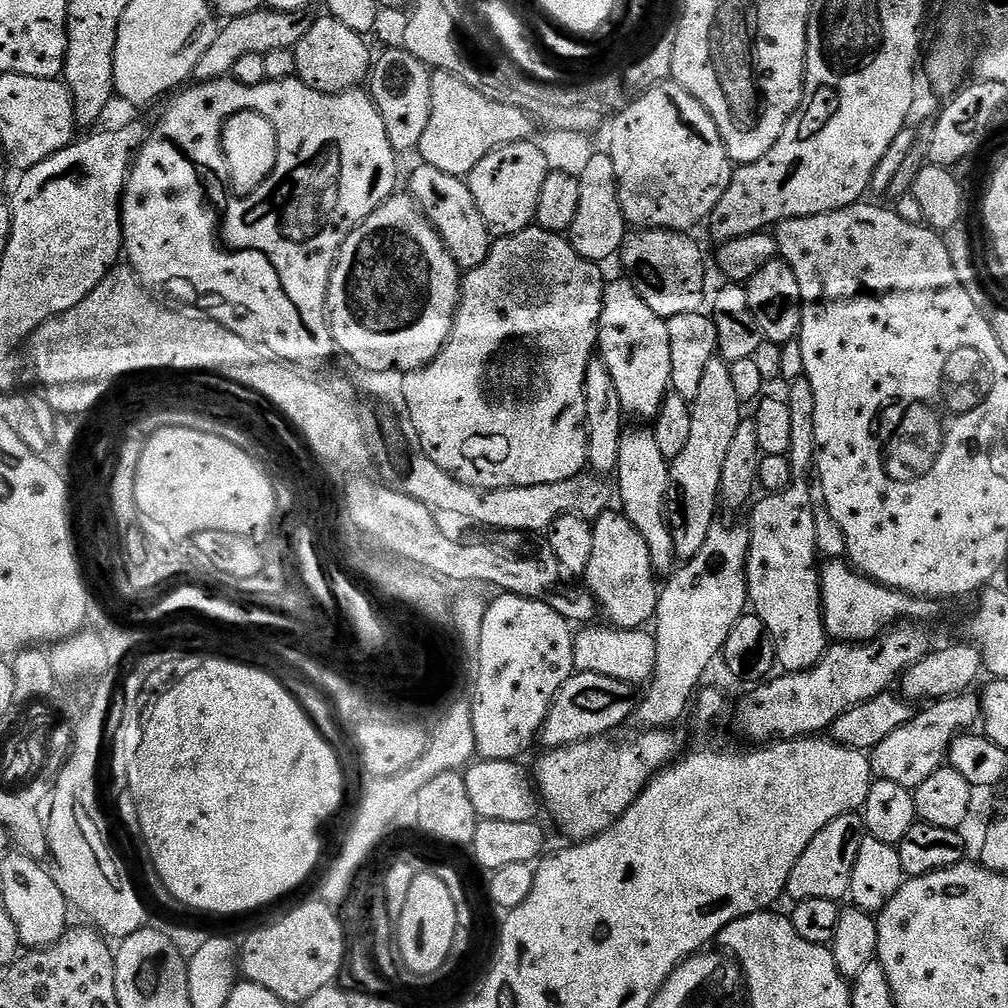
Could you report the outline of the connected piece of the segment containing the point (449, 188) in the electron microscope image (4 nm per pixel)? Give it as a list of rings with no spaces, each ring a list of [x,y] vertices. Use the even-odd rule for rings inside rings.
[[[421,163],[419,167],[413,170],[412,177],[408,180],[409,189],[407,188],[416,207],[432,223],[432,229],[440,235],[461,270],[482,266],[494,240],[486,230],[486,222],[482,222],[482,214],[478,214],[474,194],[470,194],[467,183],[459,176],[442,174],[442,170],[425,163]]]

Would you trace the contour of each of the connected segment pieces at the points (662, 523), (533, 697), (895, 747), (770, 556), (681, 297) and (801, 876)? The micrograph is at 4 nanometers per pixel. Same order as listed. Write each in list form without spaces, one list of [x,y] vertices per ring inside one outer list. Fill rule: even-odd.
[[[625,427],[620,435],[618,462],[614,473],[614,479],[620,483],[618,504],[620,500],[619,507],[622,509],[622,514],[646,541],[653,569],[657,573],[668,574],[673,571],[677,563],[674,540],[670,538],[668,519],[664,516],[664,501],[668,495],[669,461],[664,459],[662,450],[658,450],[658,442],[654,442],[651,427],[636,427],[640,428]]]
[[[507,594],[497,595],[496,601],[491,601],[486,610],[486,618],[482,622],[482,642],[480,643],[480,653],[478,654],[478,676],[471,685],[470,697],[472,699],[474,742],[476,743],[475,755],[481,761],[485,760],[509,760],[515,761],[520,755],[531,746],[539,737],[540,729],[544,727],[544,719],[548,717],[550,706],[558,694],[558,690],[576,672],[574,662],[574,628],[568,620],[552,610],[550,606],[543,605],[542,602],[532,601],[530,598],[512,596]]]
[[[972,694],[950,696],[921,708],[924,709],[921,712],[919,709],[906,726],[898,726],[886,742],[871,749],[872,775],[875,779],[898,782],[898,786],[915,790],[945,763],[953,738],[975,729],[982,720],[979,699]]]
[[[792,482],[780,492],[764,494],[761,497],[760,501],[757,499],[751,505],[752,513],[746,521],[750,538],[748,561],[744,567],[748,583],[748,603],[751,611],[770,634],[777,665],[785,673],[805,672],[824,658],[824,651],[830,643],[829,634],[824,628],[824,611],[820,609],[820,574],[818,563],[816,564],[818,553],[814,542],[816,508],[814,503],[812,504],[812,492],[804,484]]]
[[[646,228],[625,235],[624,246],[618,253],[618,260],[624,263],[627,279],[638,290],[642,302],[654,310],[662,319],[669,320],[678,314],[701,311],[704,300],[704,252],[691,240],[691,235],[671,232],[669,228]]]
[[[854,812],[842,814],[842,818],[834,818],[830,826],[818,830],[814,842],[806,846],[802,858],[798,858],[794,870],[790,870],[786,889],[787,899],[792,899],[792,902],[810,898],[843,901],[848,896],[850,878],[854,870],[854,858],[858,858],[858,846],[862,846],[864,835],[866,835],[864,817]]]

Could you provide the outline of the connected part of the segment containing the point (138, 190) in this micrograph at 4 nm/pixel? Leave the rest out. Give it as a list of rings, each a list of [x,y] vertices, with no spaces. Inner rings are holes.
[[[231,78],[205,80],[193,85],[193,88],[185,87],[177,91],[167,101],[169,104],[165,106],[160,121],[156,125],[154,123],[151,125],[148,136],[133,159],[132,170],[128,173],[128,183],[124,186],[124,199],[120,201],[121,230],[124,235],[123,255],[126,257],[127,267],[136,272],[140,283],[151,291],[153,297],[163,298],[165,301],[173,300],[168,302],[183,306],[185,309],[197,308],[200,311],[197,313],[238,334],[238,338],[255,344],[269,357],[289,366],[316,370],[312,368],[326,363],[331,358],[332,352],[334,353],[332,326],[328,323],[328,278],[330,270],[336,264],[338,246],[344,244],[348,235],[366,218],[370,218],[370,214],[374,214],[374,210],[378,210],[378,206],[382,206],[382,202],[386,202],[388,197],[397,191],[398,154],[390,146],[390,138],[386,138],[386,122],[382,122],[382,114],[378,114],[378,106],[371,95],[360,88],[352,88],[348,92],[338,94],[326,94],[306,86],[299,78],[265,80],[258,86],[246,86]],[[240,111],[257,112],[269,120],[271,126],[274,126],[274,133],[277,134],[277,160],[273,172],[253,193],[243,198],[237,196],[229,187],[225,171],[227,162],[223,154],[224,123]]]

